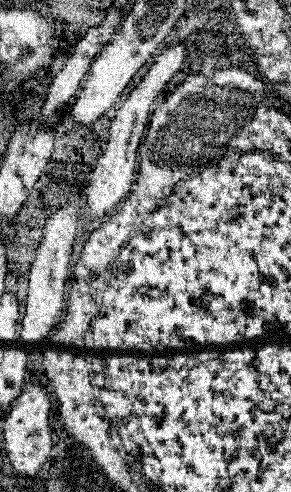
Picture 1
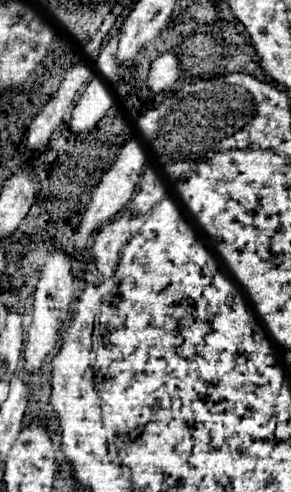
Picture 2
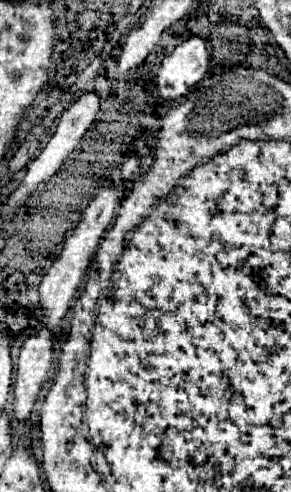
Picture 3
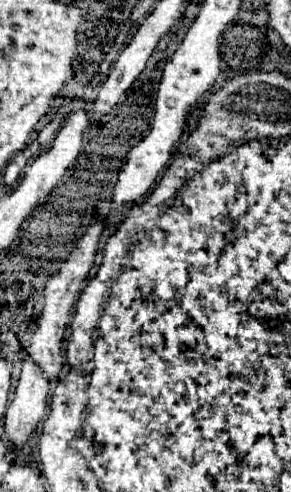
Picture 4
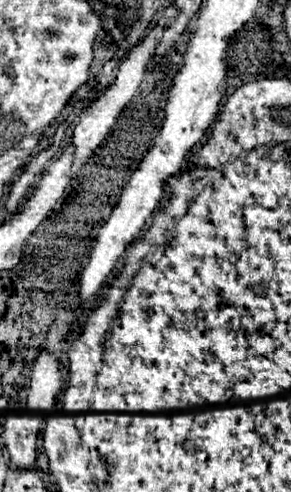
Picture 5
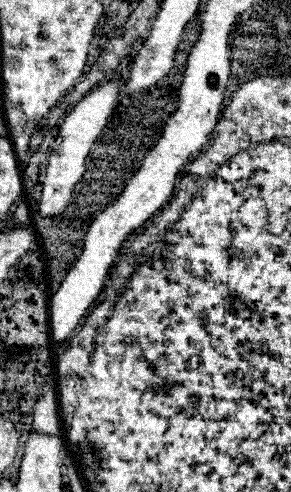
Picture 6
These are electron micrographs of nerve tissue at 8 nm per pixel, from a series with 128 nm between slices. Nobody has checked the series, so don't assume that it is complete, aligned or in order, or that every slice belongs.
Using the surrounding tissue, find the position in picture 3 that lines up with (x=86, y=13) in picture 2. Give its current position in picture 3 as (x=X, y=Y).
(x=100, y=3)

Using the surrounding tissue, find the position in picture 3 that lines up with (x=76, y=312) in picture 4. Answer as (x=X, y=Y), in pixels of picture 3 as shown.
(x=76, y=312)

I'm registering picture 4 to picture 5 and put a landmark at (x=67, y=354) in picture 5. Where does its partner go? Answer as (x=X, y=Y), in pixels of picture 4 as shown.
(x=66, y=341)

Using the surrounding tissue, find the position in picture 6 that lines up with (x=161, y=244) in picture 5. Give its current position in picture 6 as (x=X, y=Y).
(x=153, y=235)

